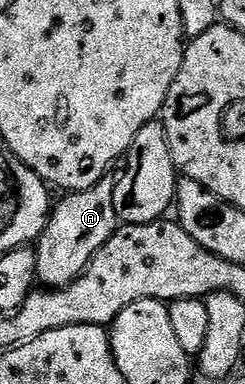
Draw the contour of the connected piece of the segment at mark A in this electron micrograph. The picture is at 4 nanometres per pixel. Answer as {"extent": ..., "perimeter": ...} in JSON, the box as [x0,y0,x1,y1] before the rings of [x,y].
{"extent":[34,180,117,288],"perimeter":[[[104,180],[97,183],[91,190],[77,190],[67,192],[62,195],[63,199],[54,203],[51,217],[47,219],[47,226],[37,239],[37,245],[34,247],[37,256],[37,268],[35,277],[44,287],[58,288],[67,286],[74,278],[80,278],[87,265],[93,260],[95,253],[108,240],[115,235],[117,229],[117,219],[115,209],[113,208],[114,185],[110,181]]]}

